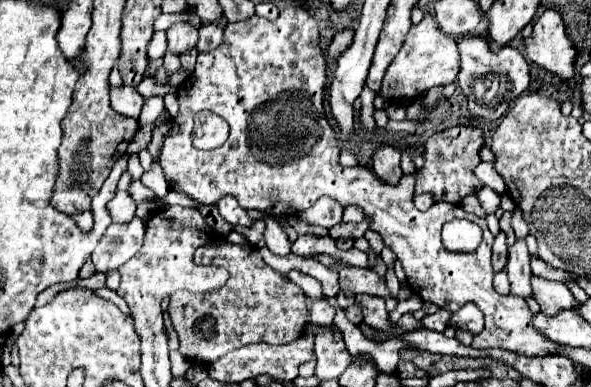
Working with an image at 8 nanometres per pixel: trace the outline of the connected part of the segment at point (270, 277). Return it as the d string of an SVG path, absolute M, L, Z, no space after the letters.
M225 240L203 244L195 250L197 266L217 266L229 272L229 280L207 294L175 292L169 296L169 318L179 336L179 352L199 364L211 364L223 354L251 342L289 344L305 332L309 318L307 298L297 284L281 278L269 268L251 244L229 244Z

